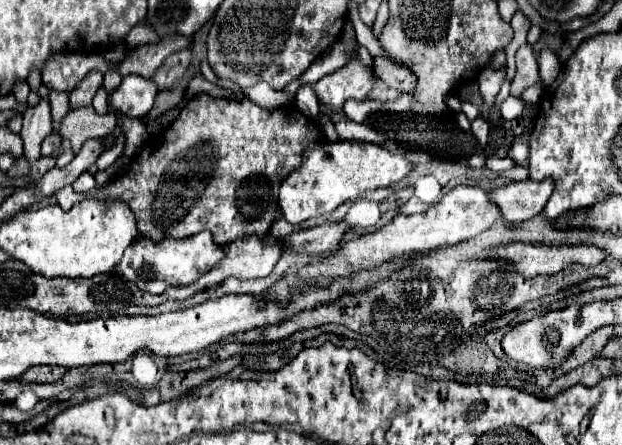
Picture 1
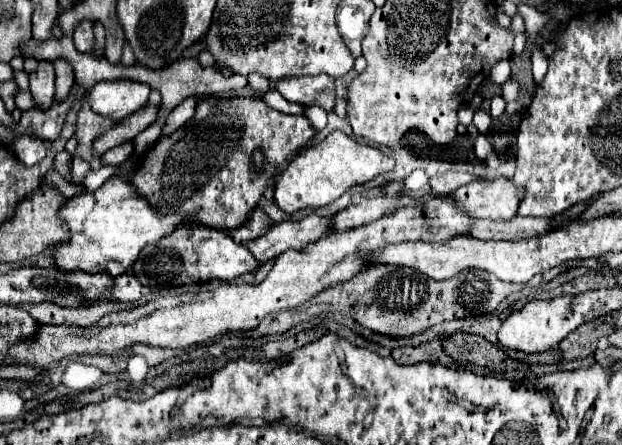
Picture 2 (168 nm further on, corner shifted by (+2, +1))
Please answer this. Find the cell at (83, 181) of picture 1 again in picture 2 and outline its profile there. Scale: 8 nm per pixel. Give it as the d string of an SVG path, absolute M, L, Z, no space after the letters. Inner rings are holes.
M75 157L73 165L71 165L71 183L79 185L89 171L91 171L91 165L87 161L83 161L81 157Z

